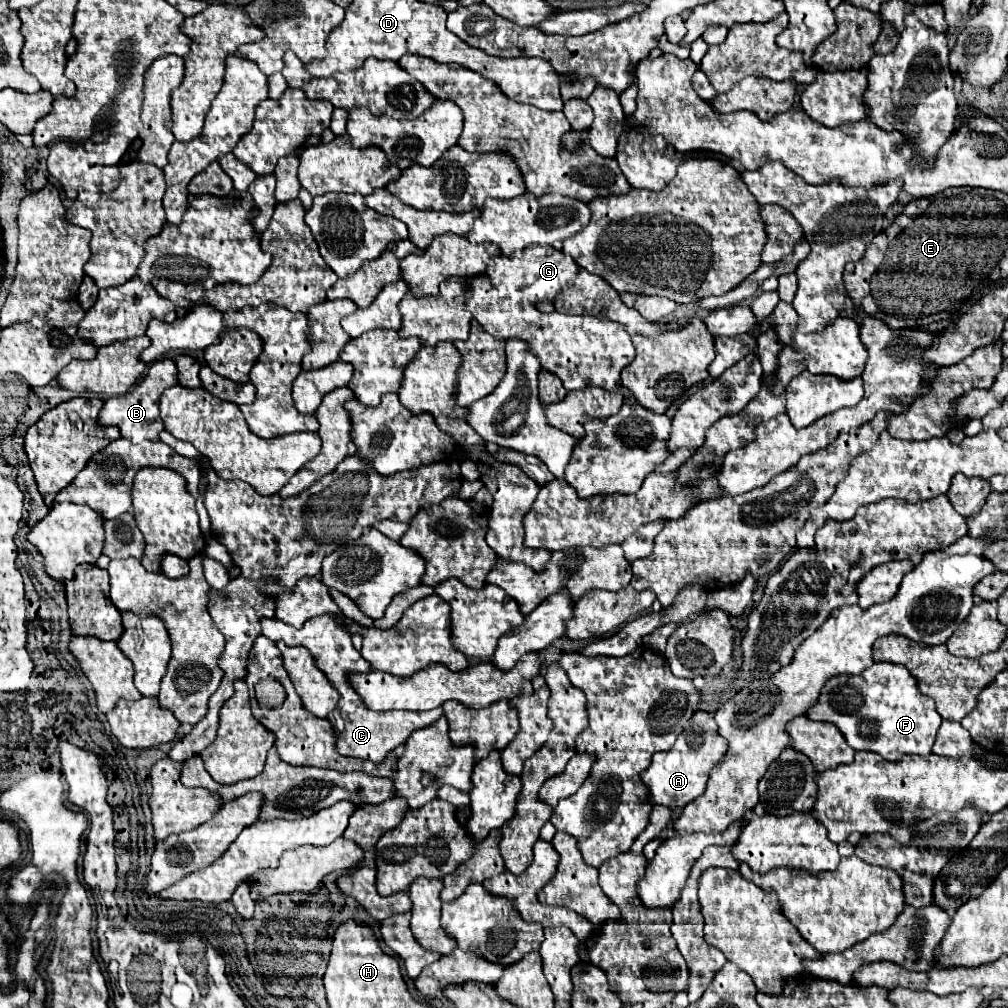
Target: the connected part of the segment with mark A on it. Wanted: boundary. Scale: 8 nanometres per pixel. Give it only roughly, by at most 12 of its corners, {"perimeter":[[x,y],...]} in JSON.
{"perimeter":[[697,711],[639,775],[649,801],[685,807],[725,755],[711,713]]}

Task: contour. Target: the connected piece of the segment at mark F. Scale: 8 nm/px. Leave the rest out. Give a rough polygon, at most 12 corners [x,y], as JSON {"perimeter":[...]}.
{"perimeter":[[903,665],[831,677],[811,721],[887,761],[931,755],[941,715]]}

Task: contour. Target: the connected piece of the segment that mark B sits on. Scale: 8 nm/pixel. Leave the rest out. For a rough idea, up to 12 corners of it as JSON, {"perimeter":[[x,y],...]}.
{"perimeter":[[169,359],[155,361],[141,383],[111,397],[101,427],[133,443],[159,441],[157,399],[177,385]]}

